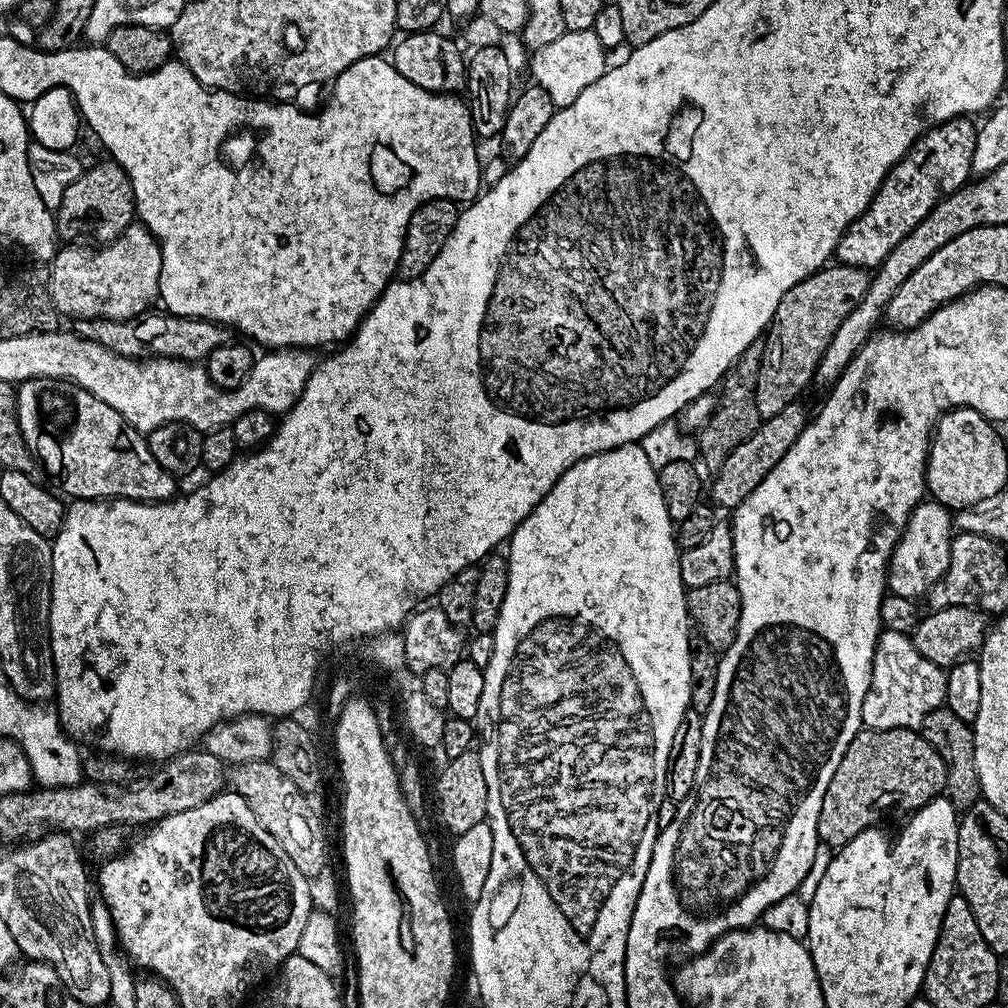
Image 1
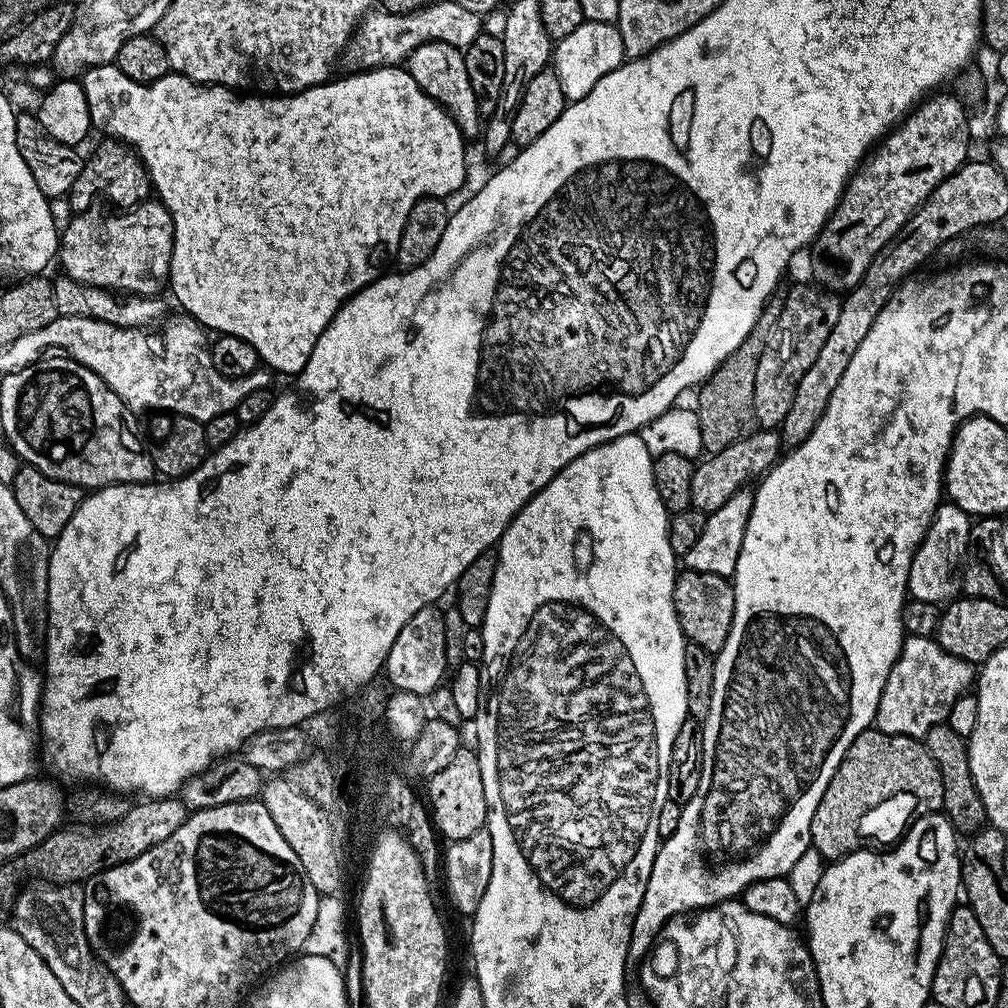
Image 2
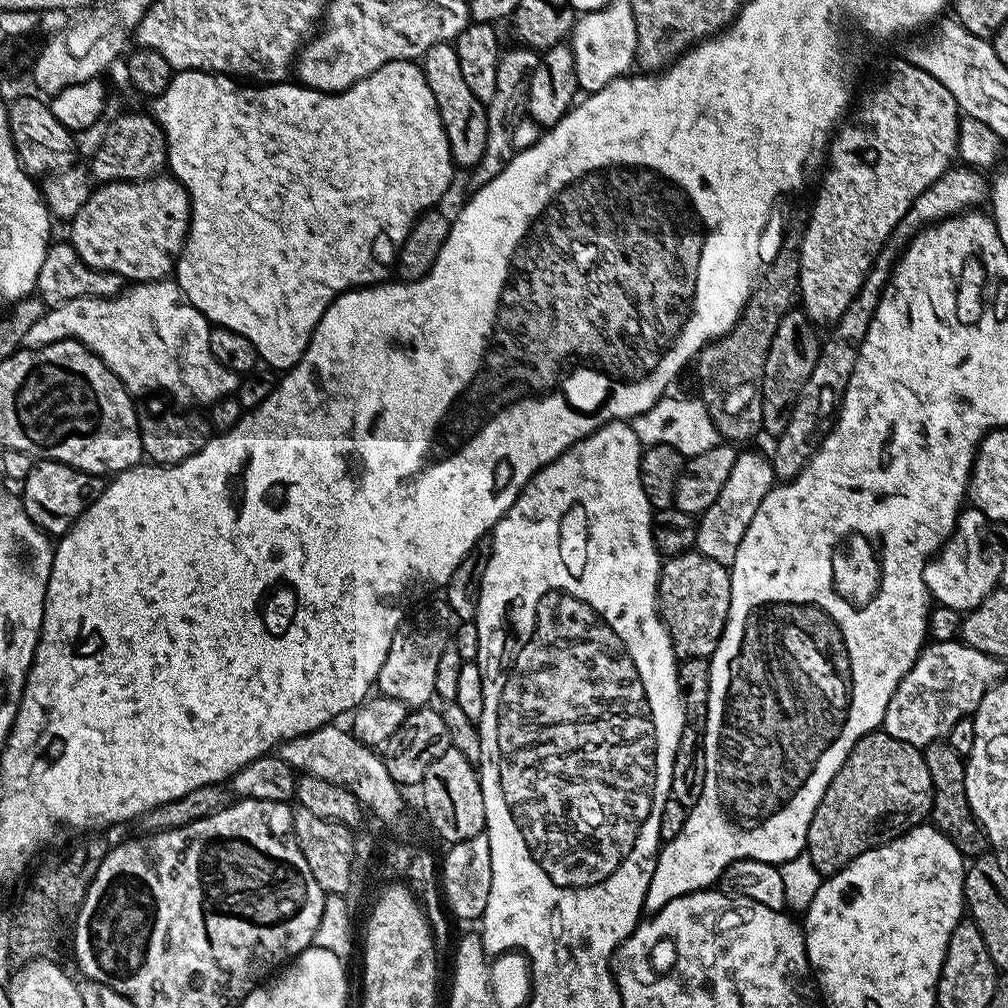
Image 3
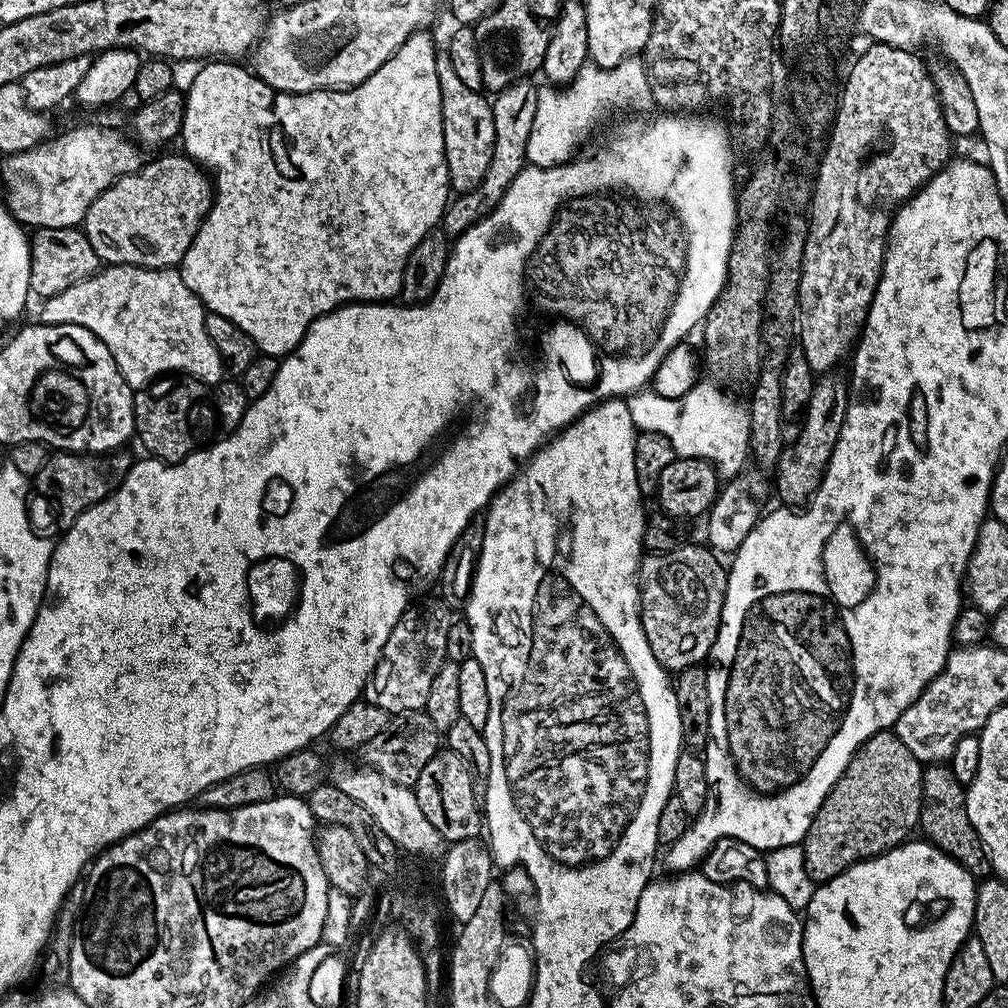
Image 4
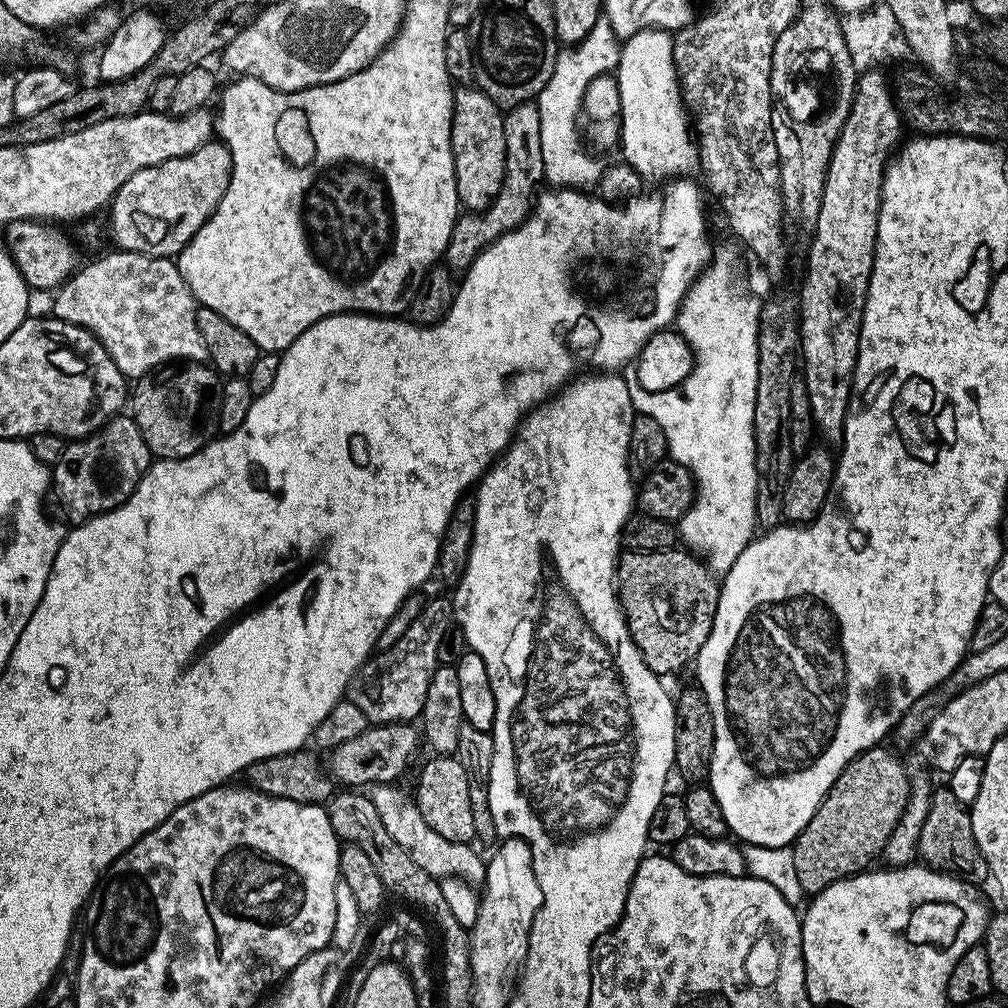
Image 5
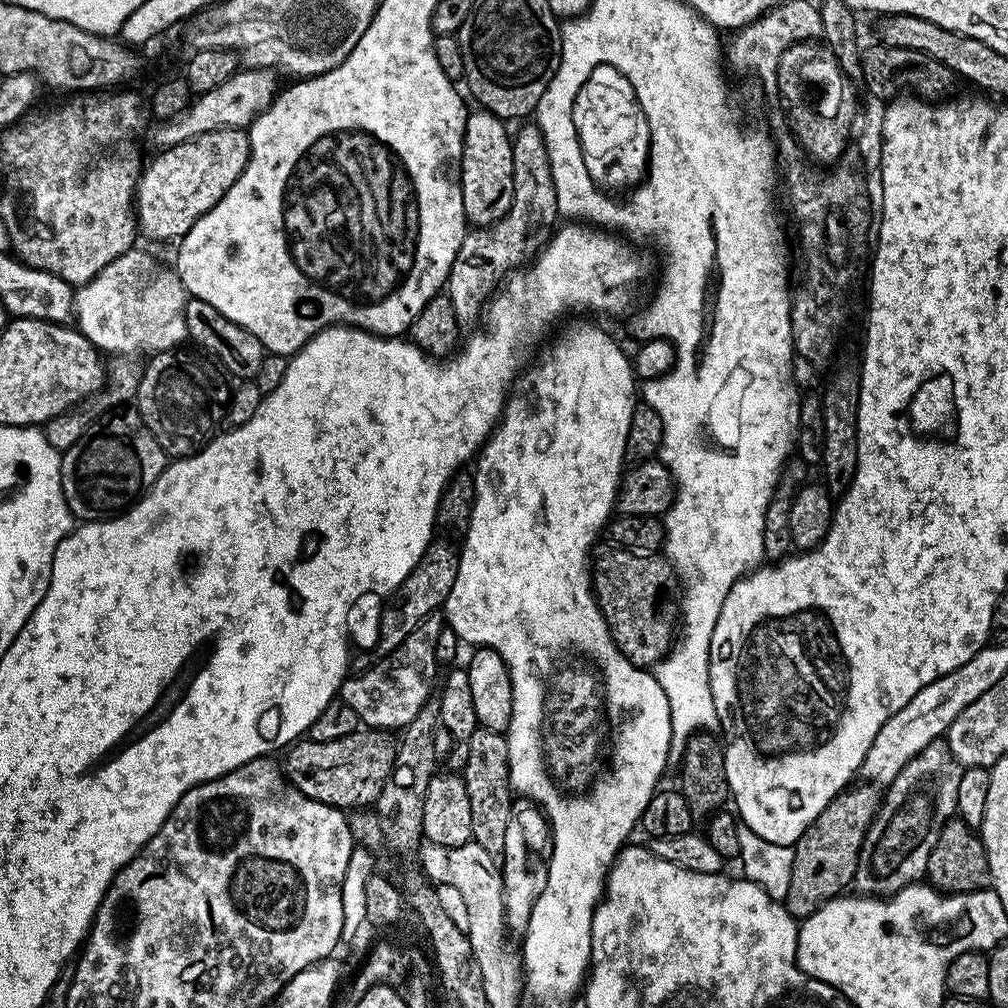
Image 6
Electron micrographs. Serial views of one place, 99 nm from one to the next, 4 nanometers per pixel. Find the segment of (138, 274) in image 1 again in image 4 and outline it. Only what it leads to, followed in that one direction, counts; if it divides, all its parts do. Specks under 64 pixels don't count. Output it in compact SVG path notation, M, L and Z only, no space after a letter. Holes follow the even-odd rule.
M186 154L160 156L136 172L114 181L86 210L82 231L94 246L94 254L105 265L133 264L139 268L171 268L179 265L194 242L208 211L212 208L214 184L209 173Z

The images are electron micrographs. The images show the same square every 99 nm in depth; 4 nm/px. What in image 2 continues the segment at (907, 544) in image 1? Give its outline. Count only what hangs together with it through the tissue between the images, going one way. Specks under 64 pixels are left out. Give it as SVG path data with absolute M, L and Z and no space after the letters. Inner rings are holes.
M941 502L938 505L924 535L924 541L920 543L910 562L908 595L911 599L943 605L957 595L958 577L962 572L964 553L968 550L968 535L973 523L973 517L956 504Z

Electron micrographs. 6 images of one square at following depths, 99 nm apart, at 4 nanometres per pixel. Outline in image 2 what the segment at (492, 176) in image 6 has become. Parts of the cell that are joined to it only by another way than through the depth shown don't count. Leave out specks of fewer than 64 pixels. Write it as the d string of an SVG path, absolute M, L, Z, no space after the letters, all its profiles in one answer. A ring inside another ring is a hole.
M426 42L415 48L406 61L406 71L420 89L432 101L447 112L465 138L479 137L482 132L482 117L478 110L478 98L474 98L474 86L470 86L470 74L466 74L463 51L446 42Z

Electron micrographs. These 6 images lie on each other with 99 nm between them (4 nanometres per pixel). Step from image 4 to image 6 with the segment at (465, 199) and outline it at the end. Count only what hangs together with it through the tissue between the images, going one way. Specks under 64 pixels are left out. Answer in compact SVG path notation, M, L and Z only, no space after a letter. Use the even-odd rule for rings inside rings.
M524 122L520 126L511 137L514 198L510 202L510 210L487 228L473 227L465 231L462 246L458 246L458 254L454 254L454 262L450 266L446 294L454 306L454 314L464 326L481 319L501 281L537 255L558 220L558 198L554 194L554 178L550 174L550 158L542 130L535 122Z

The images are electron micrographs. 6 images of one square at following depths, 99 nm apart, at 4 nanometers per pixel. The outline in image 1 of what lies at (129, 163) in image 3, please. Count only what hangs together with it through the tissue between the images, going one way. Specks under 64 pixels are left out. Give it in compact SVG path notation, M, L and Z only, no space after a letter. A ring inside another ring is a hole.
M107 163L96 164L93 168L85 167L78 179L66 186L62 202L54 209L56 234L61 241L84 241L103 246L118 239L133 224L136 200L132 197L130 178L119 164Z

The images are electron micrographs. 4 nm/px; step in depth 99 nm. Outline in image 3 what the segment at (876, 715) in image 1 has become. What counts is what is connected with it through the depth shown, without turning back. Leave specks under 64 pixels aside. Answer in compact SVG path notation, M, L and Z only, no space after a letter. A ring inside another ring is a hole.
M959 639L929 643L898 682L898 690L886 706L882 730L921 750L935 740L945 739L954 730L954 722L971 717L988 690L1005 679L1004 668L1005 661L982 654L982 650L974 650Z

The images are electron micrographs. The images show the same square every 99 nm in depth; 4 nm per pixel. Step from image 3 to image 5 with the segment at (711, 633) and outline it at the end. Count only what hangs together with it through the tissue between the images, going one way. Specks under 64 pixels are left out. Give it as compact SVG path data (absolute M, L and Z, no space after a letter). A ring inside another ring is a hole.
M679 547L667 548L665 552L621 551L616 569L616 584L620 607L628 620L630 638L642 654L646 666L655 676L668 678L671 672L680 672L695 661L712 629L714 614L720 597L717 577L706 567L704 561Z

